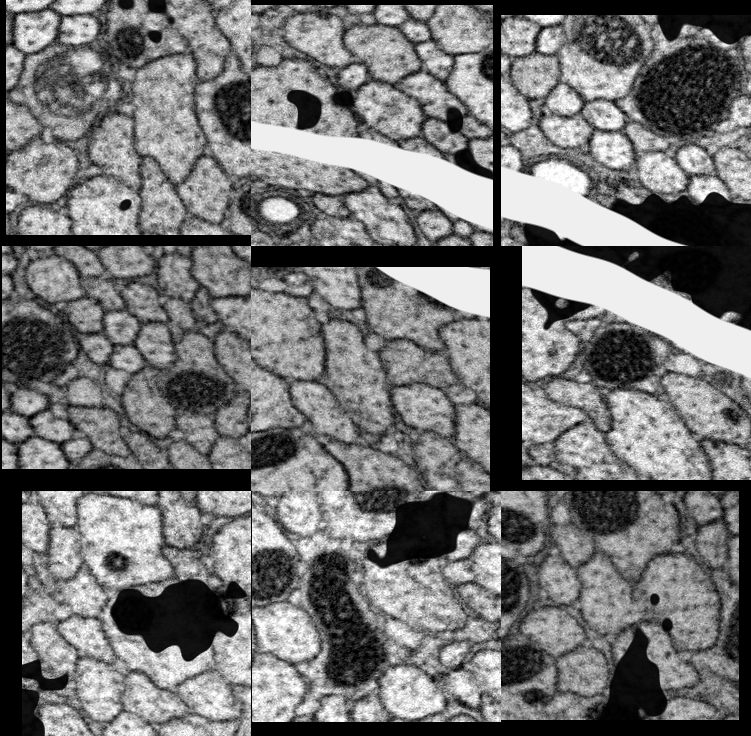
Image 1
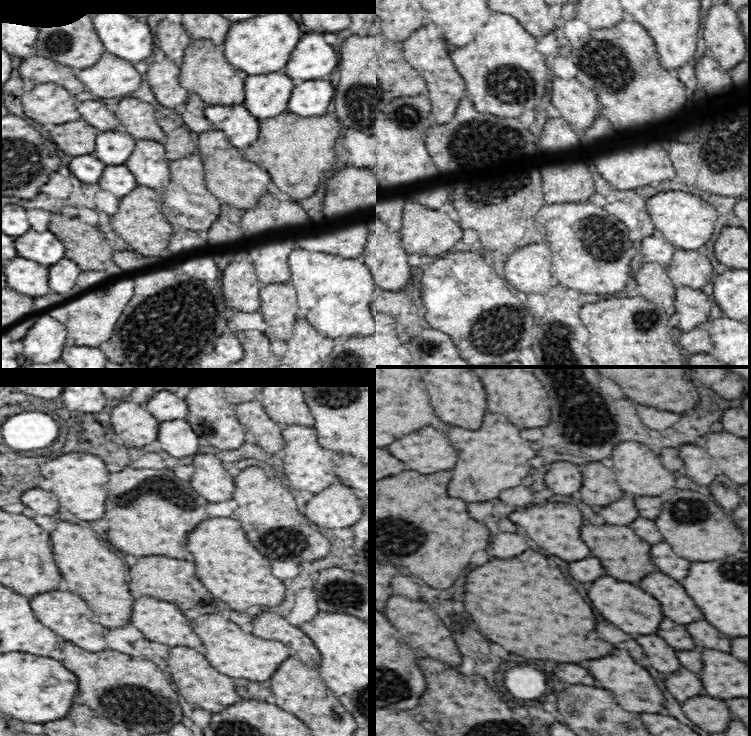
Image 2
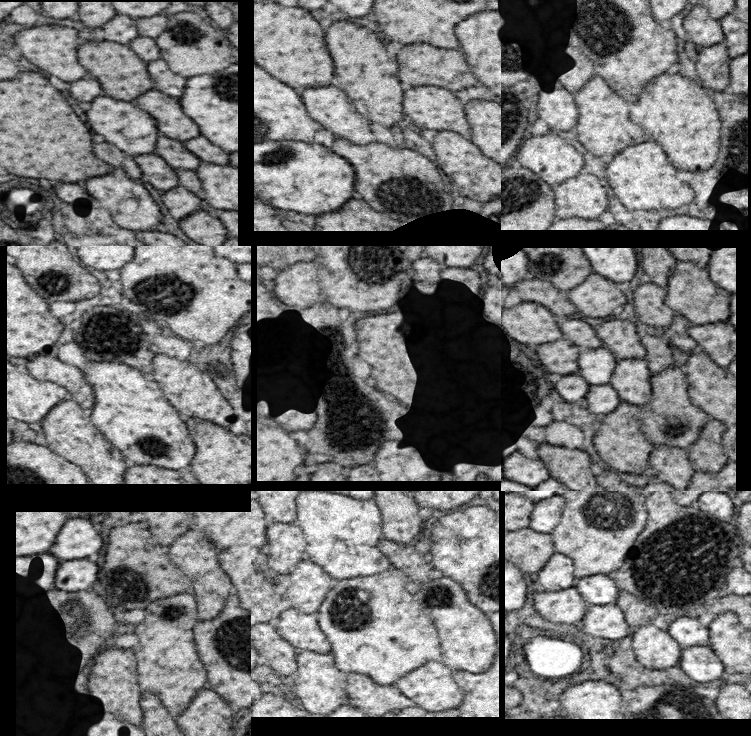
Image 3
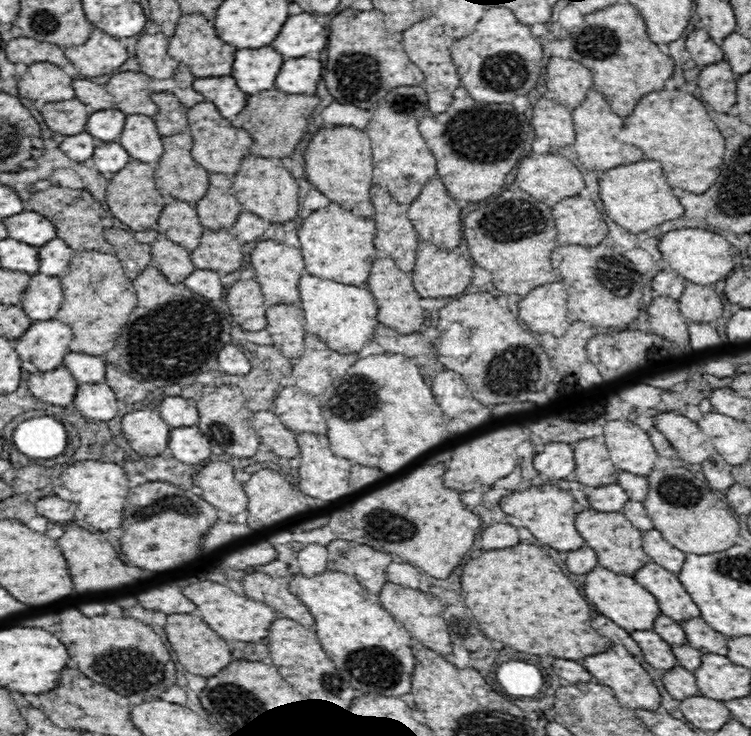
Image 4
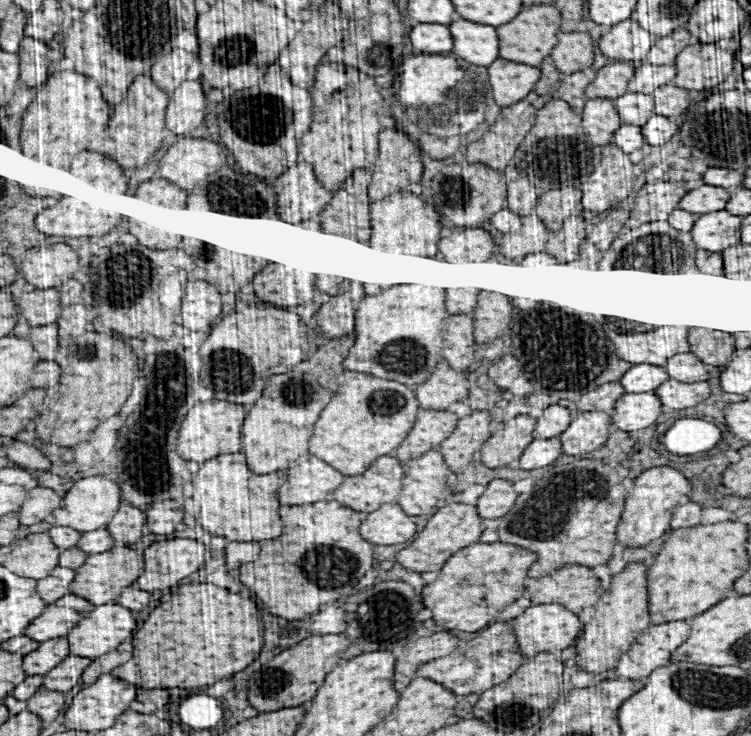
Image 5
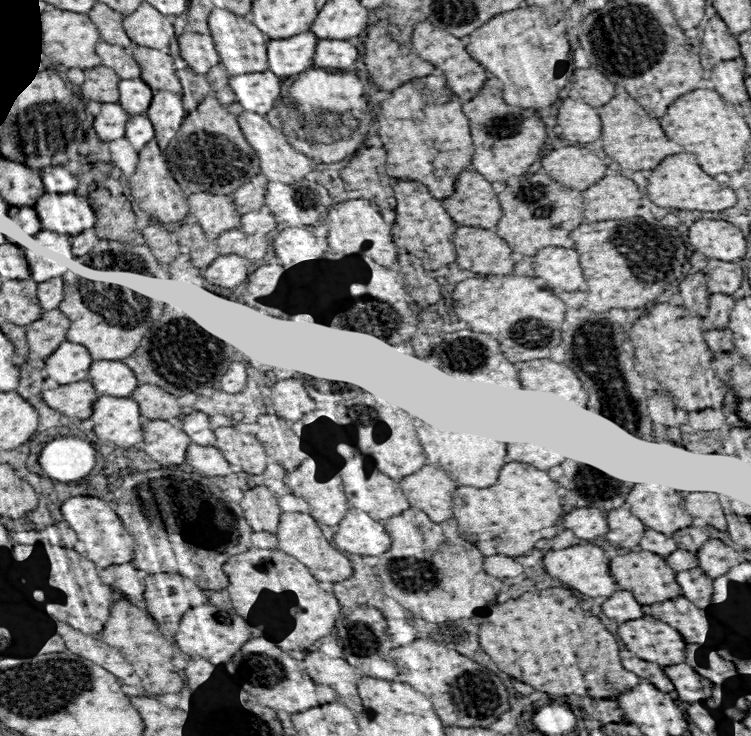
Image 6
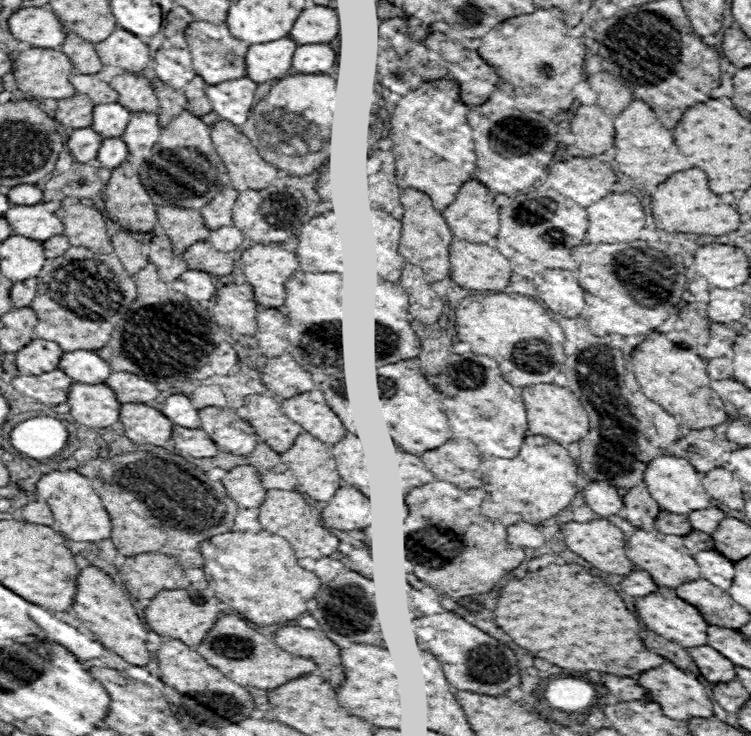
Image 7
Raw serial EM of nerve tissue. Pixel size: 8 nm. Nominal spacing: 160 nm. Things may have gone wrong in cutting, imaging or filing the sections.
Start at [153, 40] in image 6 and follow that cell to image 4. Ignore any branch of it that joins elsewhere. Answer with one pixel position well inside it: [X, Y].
[103, 54]

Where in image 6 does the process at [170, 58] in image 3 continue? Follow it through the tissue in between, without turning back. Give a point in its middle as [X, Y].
[716, 558]

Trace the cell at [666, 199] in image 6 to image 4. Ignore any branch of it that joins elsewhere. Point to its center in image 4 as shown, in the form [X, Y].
[636, 196]

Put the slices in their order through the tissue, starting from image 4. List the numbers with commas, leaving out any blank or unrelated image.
4, 2, 3, 1, 5, 7, 6

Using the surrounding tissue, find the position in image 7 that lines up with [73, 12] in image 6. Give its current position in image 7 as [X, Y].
[52, 46]

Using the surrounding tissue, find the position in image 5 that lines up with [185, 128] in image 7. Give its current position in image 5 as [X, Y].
[553, 113]

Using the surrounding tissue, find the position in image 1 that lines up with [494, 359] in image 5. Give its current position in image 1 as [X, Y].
[30, 572]

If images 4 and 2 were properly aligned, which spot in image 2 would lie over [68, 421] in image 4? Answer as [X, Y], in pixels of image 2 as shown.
[50, 411]

